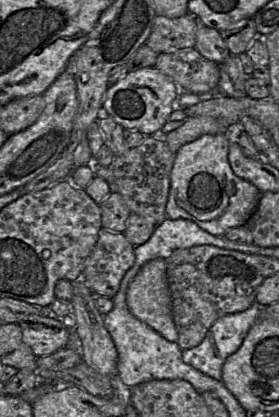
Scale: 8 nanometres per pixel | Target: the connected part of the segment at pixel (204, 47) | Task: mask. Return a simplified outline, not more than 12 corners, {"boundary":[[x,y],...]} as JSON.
{"boundary":[[196,17],[195,48],[218,64],[231,55],[220,31]]}

